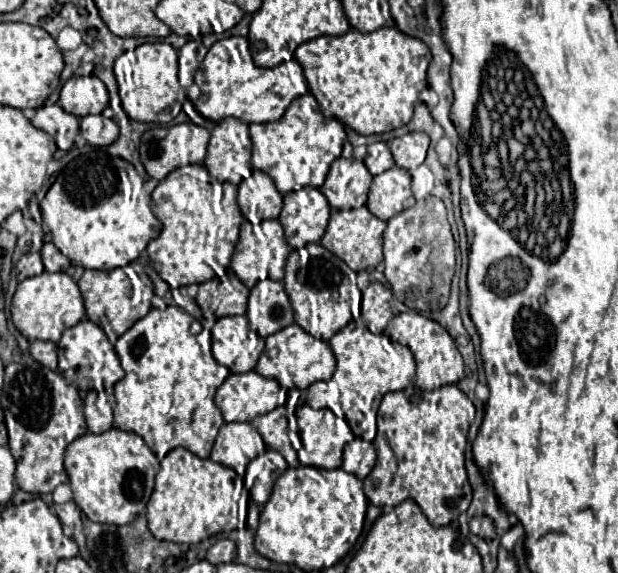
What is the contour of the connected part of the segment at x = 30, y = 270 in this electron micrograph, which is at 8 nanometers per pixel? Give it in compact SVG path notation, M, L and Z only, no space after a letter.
M29 252L29 254L23 254L21 260L17 262L17 280L25 280L25 278L31 278L31 276L37 276L45 270L43 266L43 260L41 260L41 254L39 252Z

